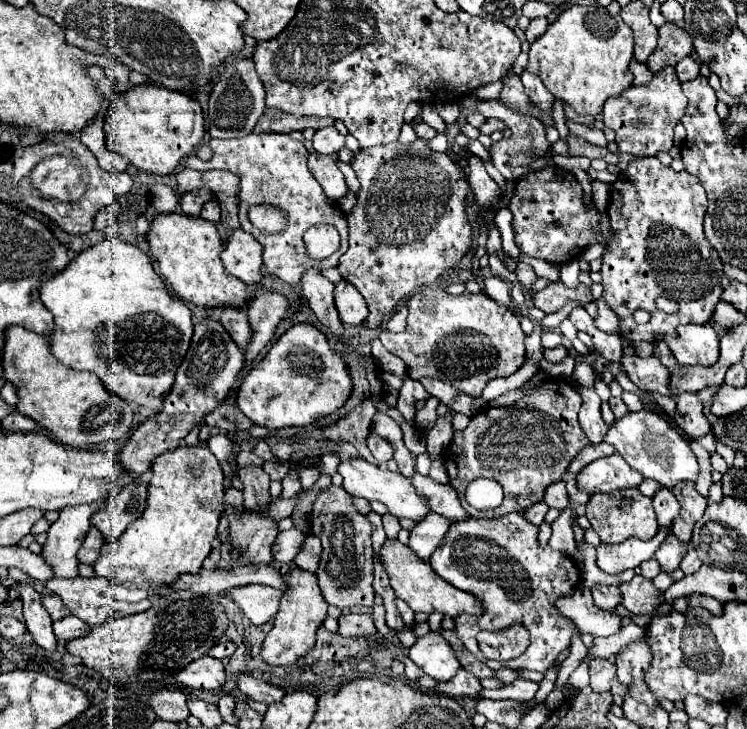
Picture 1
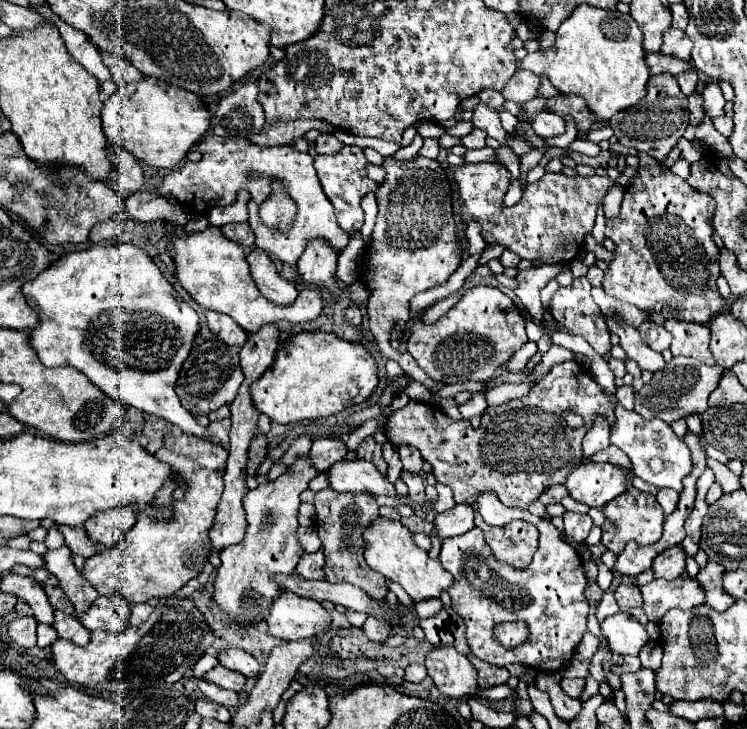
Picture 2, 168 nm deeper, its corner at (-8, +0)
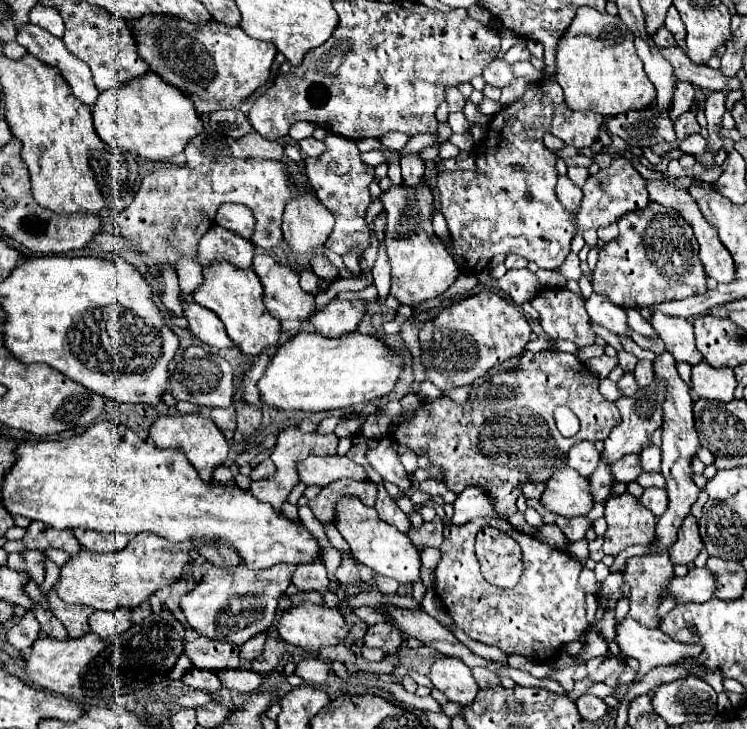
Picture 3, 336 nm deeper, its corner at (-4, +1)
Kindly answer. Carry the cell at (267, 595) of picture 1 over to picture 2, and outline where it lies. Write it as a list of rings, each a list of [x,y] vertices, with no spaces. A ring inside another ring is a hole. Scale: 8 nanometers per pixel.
[[[283,592],[281,598],[275,598],[271,604],[265,622],[271,636],[281,640],[301,640],[319,636],[331,624],[331,616],[317,600]]]

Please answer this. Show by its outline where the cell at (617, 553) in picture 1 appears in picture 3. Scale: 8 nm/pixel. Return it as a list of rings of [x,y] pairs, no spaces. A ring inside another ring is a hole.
[[[663,351],[661,355],[657,355],[655,361],[653,361],[653,371],[655,371],[657,383],[665,381],[665,387],[667,387],[667,395],[665,395],[665,401],[663,401],[663,425],[661,425],[661,429],[663,429],[661,473],[667,479],[665,489],[669,493],[669,507],[657,521],[657,537],[659,537],[657,547],[659,547],[659,553],[663,553],[675,543],[679,525],[689,515],[691,505],[695,503],[695,499],[699,495],[699,487],[691,481],[693,471],[689,467],[689,461],[691,461],[691,457],[695,457],[695,453],[701,445],[699,445],[699,439],[697,439],[697,431],[693,427],[693,401],[691,401],[691,395],[689,395],[689,385],[679,377],[679,373],[675,369],[675,359],[671,357],[671,353]]]

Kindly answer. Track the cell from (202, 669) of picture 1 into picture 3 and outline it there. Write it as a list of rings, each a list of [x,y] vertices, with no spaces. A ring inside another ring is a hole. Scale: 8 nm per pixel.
[[[223,669],[217,673],[217,677],[221,679],[221,683],[225,683],[231,691],[237,693],[255,693],[261,691],[265,681],[263,675],[259,675],[253,669]]]

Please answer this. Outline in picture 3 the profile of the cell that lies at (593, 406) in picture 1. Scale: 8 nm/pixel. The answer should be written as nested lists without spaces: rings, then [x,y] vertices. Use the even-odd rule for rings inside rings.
[[[581,441],[575,445],[567,457],[567,465],[575,469],[581,477],[589,477],[599,463],[599,451],[591,441]]]

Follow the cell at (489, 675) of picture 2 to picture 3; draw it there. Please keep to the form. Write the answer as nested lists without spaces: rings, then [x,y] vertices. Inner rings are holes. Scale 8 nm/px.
[[[481,667],[471,669],[471,673],[473,673],[473,677],[475,677],[475,681],[477,681],[477,685],[479,685],[481,689],[497,687],[497,685],[499,685],[499,681],[501,681],[495,673],[489,673],[487,669],[481,669]]]

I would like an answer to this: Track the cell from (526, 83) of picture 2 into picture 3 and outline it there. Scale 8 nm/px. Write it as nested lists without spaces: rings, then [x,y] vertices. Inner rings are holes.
[[[497,57],[495,61],[491,61],[491,65],[487,65],[487,69],[483,69],[483,79],[485,79],[485,83],[489,83],[493,87],[503,89],[513,79],[511,65],[505,63],[501,57]]]

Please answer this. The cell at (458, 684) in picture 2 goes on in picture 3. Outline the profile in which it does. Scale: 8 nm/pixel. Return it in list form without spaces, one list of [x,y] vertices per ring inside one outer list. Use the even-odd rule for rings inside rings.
[[[455,657],[435,659],[429,679],[433,681],[433,687],[439,689],[449,701],[455,701],[463,707],[471,705],[471,701],[475,699],[475,695],[479,691],[477,683],[471,675],[471,669]]]

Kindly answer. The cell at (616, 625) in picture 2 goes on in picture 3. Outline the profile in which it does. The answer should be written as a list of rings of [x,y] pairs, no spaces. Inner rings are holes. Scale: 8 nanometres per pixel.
[[[625,617],[617,627],[617,645],[625,657],[639,661],[643,675],[659,665],[675,665],[685,659],[695,659],[703,651],[701,645],[673,641],[661,629],[643,627],[631,617]]]

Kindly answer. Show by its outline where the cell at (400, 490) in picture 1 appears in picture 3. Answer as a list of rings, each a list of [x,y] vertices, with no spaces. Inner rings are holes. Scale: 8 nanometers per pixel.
[[[339,455],[307,457],[295,469],[297,469],[299,481],[305,485],[327,487],[329,483],[337,479],[357,479],[357,481],[367,479],[365,471],[355,461],[351,461],[349,457],[339,457]]]

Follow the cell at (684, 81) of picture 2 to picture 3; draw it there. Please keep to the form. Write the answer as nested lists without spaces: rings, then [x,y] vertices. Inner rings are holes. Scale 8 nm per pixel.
[[[677,81],[677,89],[675,89],[675,97],[673,97],[673,109],[671,109],[671,121],[677,121],[683,113],[691,111],[693,105],[695,105],[693,85],[685,83],[685,81]]]

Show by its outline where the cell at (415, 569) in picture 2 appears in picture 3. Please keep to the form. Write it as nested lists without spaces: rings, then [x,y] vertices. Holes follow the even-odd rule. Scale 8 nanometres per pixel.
[[[341,497],[341,501],[335,505],[335,525],[359,563],[371,567],[379,575],[393,577],[399,583],[415,583],[419,579],[421,561],[411,539],[393,525],[381,521],[373,507],[365,507],[357,497]]]

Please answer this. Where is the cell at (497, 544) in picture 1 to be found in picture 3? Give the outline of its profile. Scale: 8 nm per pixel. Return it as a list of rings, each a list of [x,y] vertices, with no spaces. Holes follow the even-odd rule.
[[[483,519],[469,521],[467,525],[453,525],[451,535],[441,545],[441,563],[435,569],[433,591],[471,639],[499,647],[505,653],[519,653],[529,659],[551,659],[557,649],[573,639],[581,639],[589,629],[585,617],[585,591],[577,583],[581,565],[565,551],[549,547],[535,537],[519,533],[523,553],[523,577],[519,583],[505,591],[489,585],[475,557],[475,535],[487,523]]]

